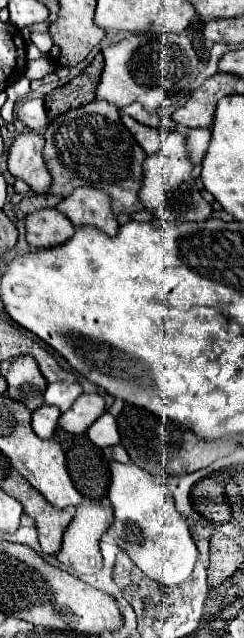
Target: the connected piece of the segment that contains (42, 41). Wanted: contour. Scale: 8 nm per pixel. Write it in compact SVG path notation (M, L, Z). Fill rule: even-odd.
M32 30L30 32L30 40L34 42L34 46L42 52L42 54L48 54L50 48L52 48L52 38L48 32L42 32L42 30Z

